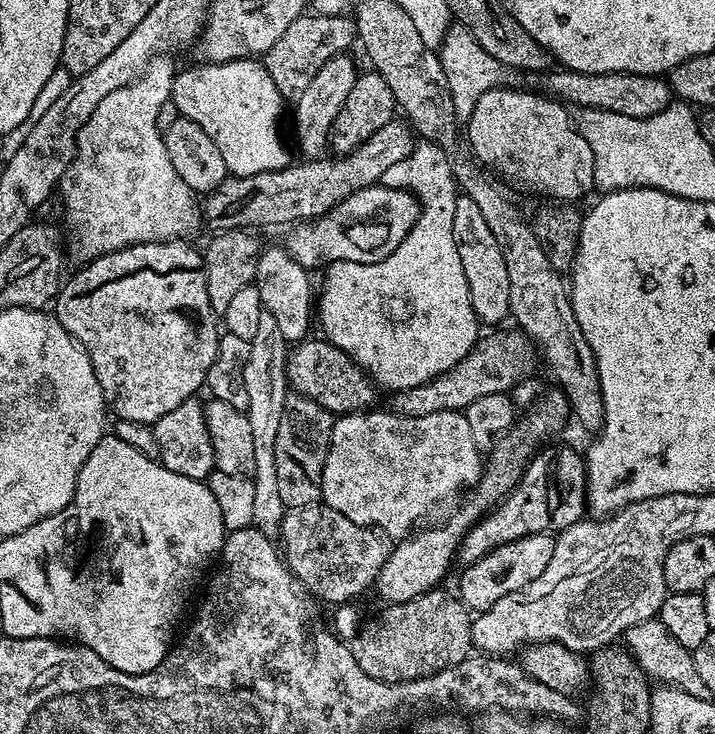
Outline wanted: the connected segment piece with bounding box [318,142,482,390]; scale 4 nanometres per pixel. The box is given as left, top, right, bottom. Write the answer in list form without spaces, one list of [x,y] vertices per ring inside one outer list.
[[[420,142],[408,157],[400,162],[390,166],[390,170],[386,170],[383,184],[388,188],[403,188],[405,192],[411,192],[417,200],[420,201],[421,214],[416,220],[416,225],[410,230],[410,234],[406,234],[406,238],[397,246],[397,249],[390,254],[390,258],[382,258],[382,262],[370,262],[363,264],[362,262],[346,262],[345,260],[336,260],[332,264],[327,265],[324,276],[324,289],[318,292],[318,324],[324,327],[322,332],[323,339],[329,340],[334,346],[338,346],[338,350],[342,350],[358,367],[364,369],[373,381],[381,389],[399,390],[410,387],[420,386],[430,382],[435,376],[450,370],[452,367],[458,366],[458,362],[466,358],[475,347],[478,340],[482,336],[482,325],[474,314],[474,306],[470,302],[470,286],[466,284],[466,274],[462,270],[462,258],[458,258],[458,246],[454,238],[454,206],[456,205],[456,197],[458,189],[454,179],[453,161],[448,161],[448,156],[443,147],[433,142]]]

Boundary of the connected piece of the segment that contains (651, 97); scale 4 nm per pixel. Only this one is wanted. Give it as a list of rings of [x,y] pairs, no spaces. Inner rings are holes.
[[[557,69],[548,78],[550,91],[557,99],[569,105],[582,108],[610,110],[630,118],[650,118],[669,107],[674,100],[671,84],[663,77],[630,74],[629,72],[608,72],[606,74],[586,74]]]

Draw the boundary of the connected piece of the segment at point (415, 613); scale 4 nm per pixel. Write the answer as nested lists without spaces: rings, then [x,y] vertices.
[[[435,588],[410,602],[391,604],[368,619],[361,625],[354,639],[350,642],[355,661],[362,670],[378,681],[387,684],[408,683],[420,677],[430,677],[446,668],[452,668],[458,662],[464,661],[471,655],[472,621],[471,611],[465,607],[464,601],[455,593],[448,593],[443,588]]]

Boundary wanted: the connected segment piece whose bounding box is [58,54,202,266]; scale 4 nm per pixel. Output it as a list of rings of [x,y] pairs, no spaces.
[[[168,54],[155,56],[148,64],[148,69],[133,84],[127,84],[118,90],[114,90],[112,94],[106,94],[106,98],[102,98],[102,102],[98,102],[98,108],[94,110],[94,114],[90,114],[88,121],[78,130],[76,135],[76,157],[72,159],[72,165],[64,173],[58,185],[58,197],[60,196],[61,202],[64,203],[64,220],[68,223],[69,228],[68,236],[66,232],[66,252],[69,257],[72,255],[77,260],[75,262],[77,265],[89,264],[91,260],[96,260],[99,256],[105,256],[107,252],[127,248],[129,244],[145,244],[146,242],[162,242],[163,240],[191,241],[196,238],[192,236],[199,234],[200,224],[202,228],[202,208],[198,203],[198,193],[178,176],[177,170],[174,170],[170,154],[167,153],[166,142],[155,125],[158,110],[167,100],[172,99],[172,80],[176,77],[177,71],[177,65],[172,65],[172,60],[168,57]]]

